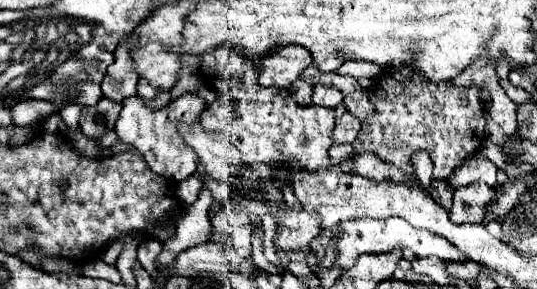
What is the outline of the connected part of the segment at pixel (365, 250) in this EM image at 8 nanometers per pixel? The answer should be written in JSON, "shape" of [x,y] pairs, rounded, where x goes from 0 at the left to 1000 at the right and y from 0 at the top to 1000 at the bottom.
{"shape":[[[672,754],[665,768],[635,768],[628,782],[620,782],[616,796],[598,796],[594,817],[579,830],[579,858],[587,865],[590,893],[601,900],[613,844],[620,844],[620,837],[624,837],[624,865],[628,865],[628,900],[620,920],[631,934],[650,934],[654,920],[661,920],[665,886],[672,886],[672,879],[709,879],[709,872],[724,872],[732,858],[765,858],[773,872],[773,886],[780,886],[780,893],[810,879],[821,900],[836,900],[836,907],[866,900],[866,879],[858,879],[829,824],[821,824],[814,810],[799,810],[795,796],[777,796],[747,754],[721,754],[717,768],[687,761],[687,754]]]}

